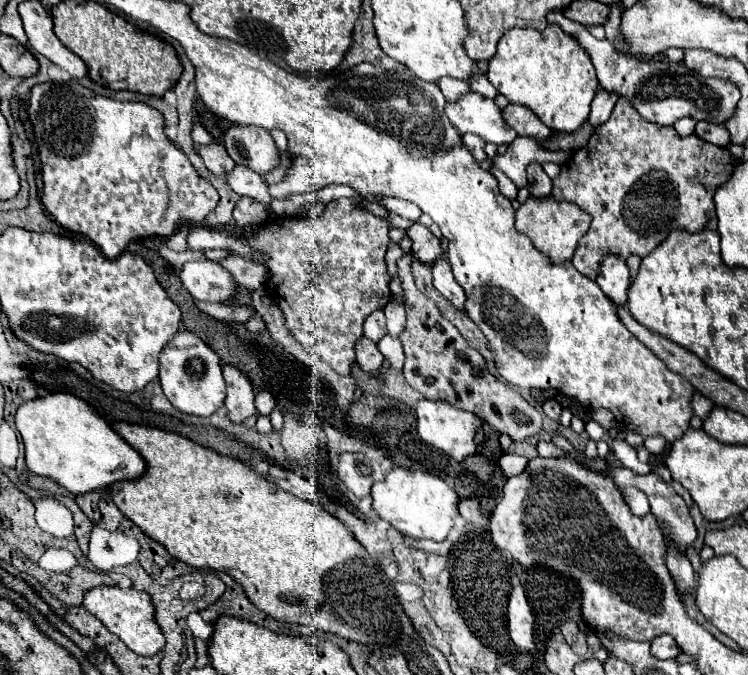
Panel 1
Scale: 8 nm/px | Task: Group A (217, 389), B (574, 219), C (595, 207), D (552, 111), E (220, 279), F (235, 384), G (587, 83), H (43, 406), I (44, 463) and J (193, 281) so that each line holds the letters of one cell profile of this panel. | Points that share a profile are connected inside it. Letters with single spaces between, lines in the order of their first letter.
A
B
C
D G
E J
F
H I

